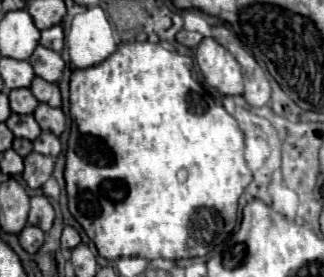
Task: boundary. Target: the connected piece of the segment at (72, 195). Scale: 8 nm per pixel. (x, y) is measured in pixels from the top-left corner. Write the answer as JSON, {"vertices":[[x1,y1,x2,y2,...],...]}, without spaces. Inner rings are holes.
{"vertices":[[152,42,122,44,102,64,87,69,75,69,70,76,69,94,70,117,73,121,73,129,76,130,76,138,74,142,70,142,66,154,64,178,68,190,68,208,72,216,80,222,88,238,96,244,100,256,104,256,106,260,116,260,126,256,140,256,146,260,196,258,196,256,206,256,218,240,226,240,230,236,230,232,236,226,238,198,244,192,244,188,252,182,252,172,244,160,244,134,238,128,238,122,224,110,224,106,210,100,206,90,192,78,188,60,184,56]]}

